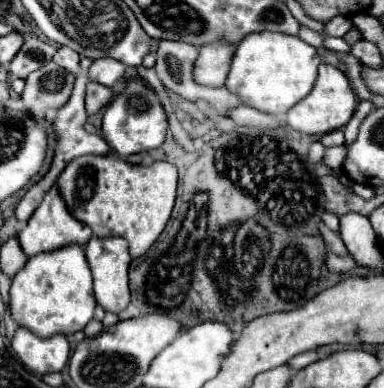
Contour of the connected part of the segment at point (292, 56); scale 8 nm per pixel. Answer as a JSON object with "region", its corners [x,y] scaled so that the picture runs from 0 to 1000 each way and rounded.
{"region":[[[706,80],[654,85],[617,116],[607,137],[602,183],[586,209],[586,224],[638,271],[680,291],[737,296],[805,245],[826,198],[831,162],[836,152],[826,142],[826,126],[784,106],[779,95]]]}

